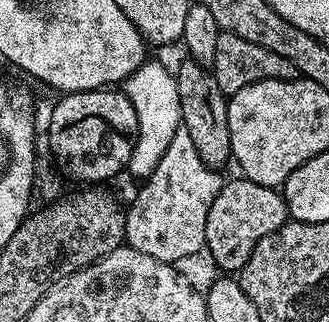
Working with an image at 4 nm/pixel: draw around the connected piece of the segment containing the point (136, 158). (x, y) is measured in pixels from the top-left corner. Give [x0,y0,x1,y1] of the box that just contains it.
[126,63,181,177]

